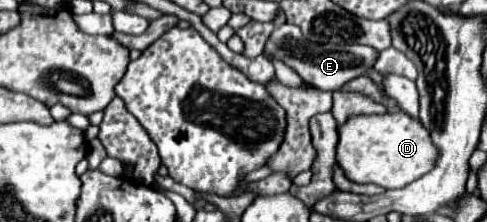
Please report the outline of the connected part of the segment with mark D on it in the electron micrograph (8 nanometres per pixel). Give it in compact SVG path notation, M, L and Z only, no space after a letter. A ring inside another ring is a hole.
M385 112L379 116L355 116L339 126L337 162L347 178L365 184L373 182L383 188L403 188L415 182L435 166L439 158L437 146L431 142L429 130L405 112Z

